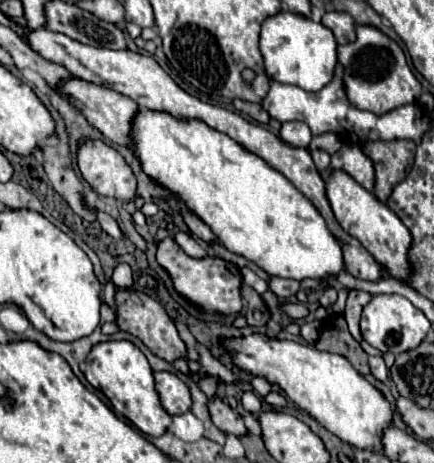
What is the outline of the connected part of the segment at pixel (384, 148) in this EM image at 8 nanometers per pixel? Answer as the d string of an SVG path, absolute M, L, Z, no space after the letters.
M369 140L363 144L365 154L375 164L375 190L373 194L387 202L395 184L399 184L411 170L417 144L413 140Z

